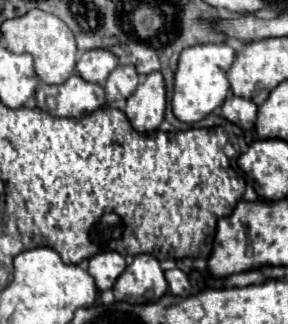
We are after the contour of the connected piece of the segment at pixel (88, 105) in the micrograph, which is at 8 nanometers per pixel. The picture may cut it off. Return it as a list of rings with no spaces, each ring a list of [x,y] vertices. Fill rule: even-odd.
[[[72,74],[60,86],[38,88],[34,94],[34,100],[40,110],[46,110],[52,116],[80,118],[104,106],[104,88],[100,84],[82,80],[78,74]],[[48,98],[54,98],[52,108],[48,106]]]

